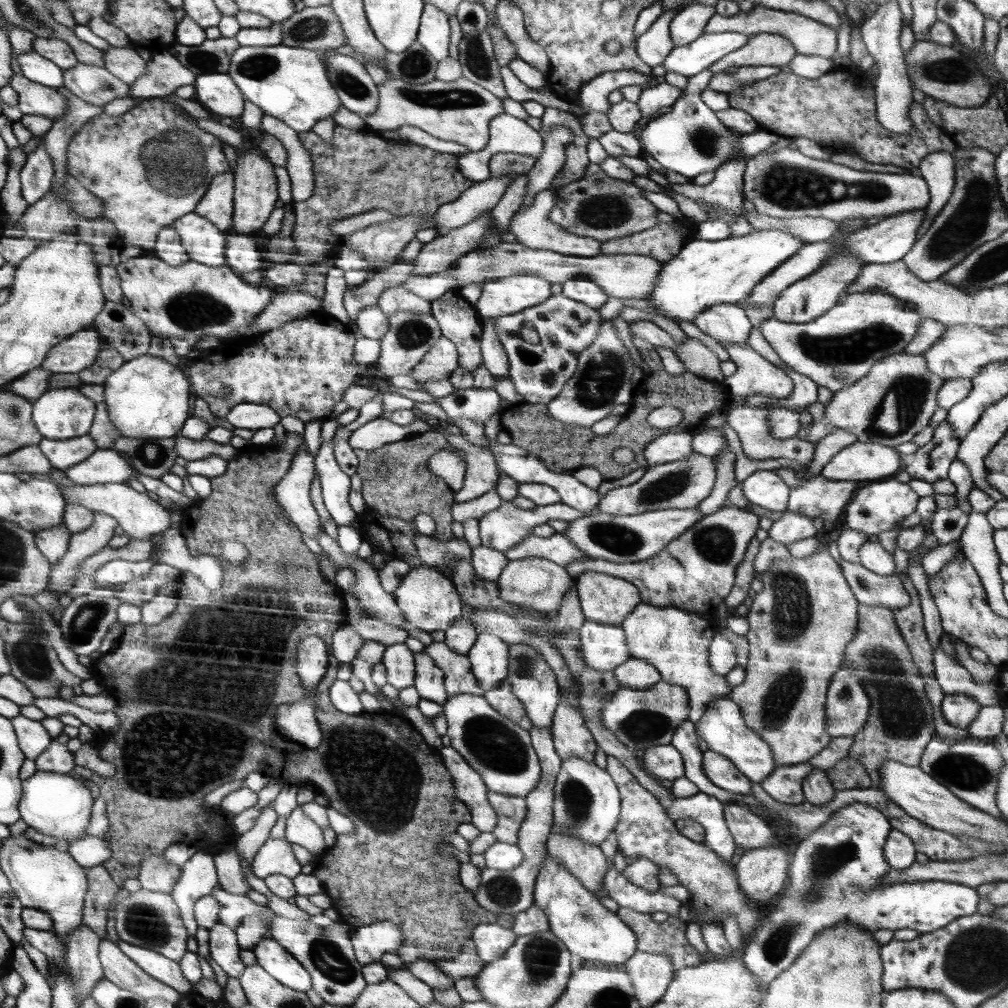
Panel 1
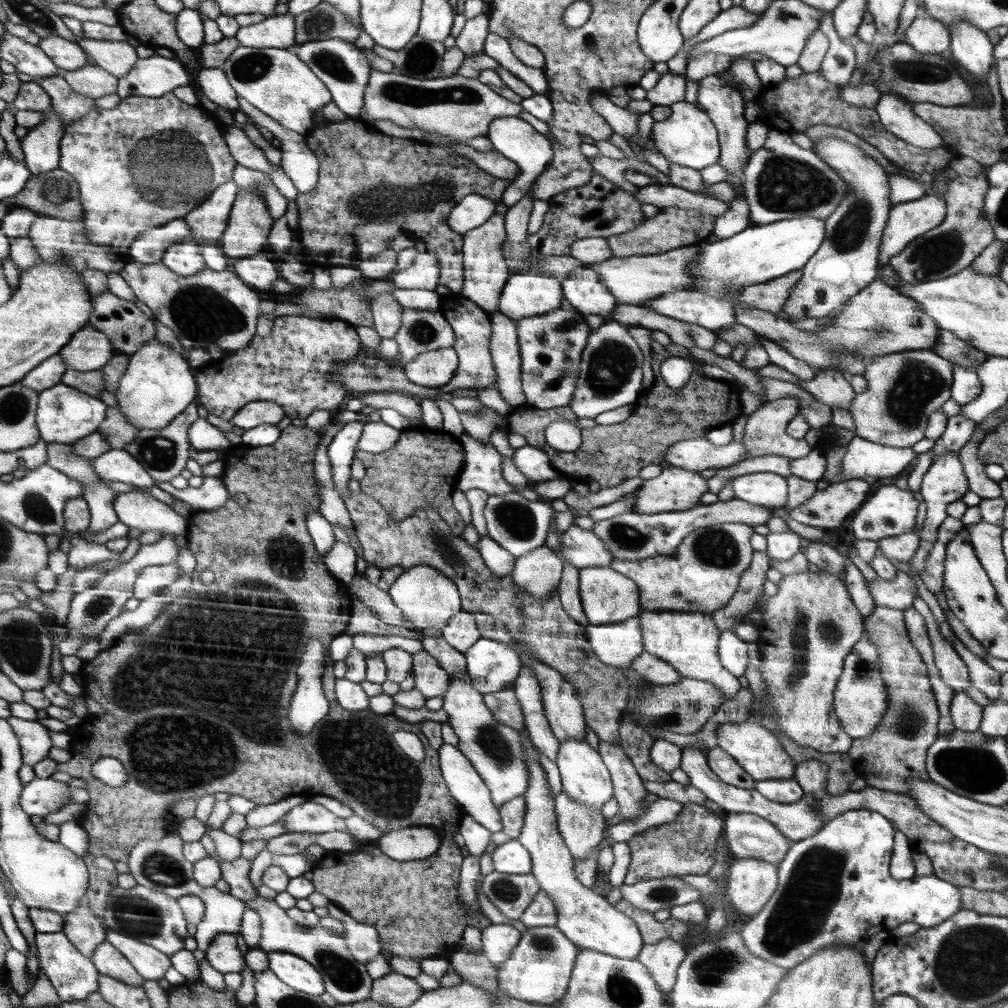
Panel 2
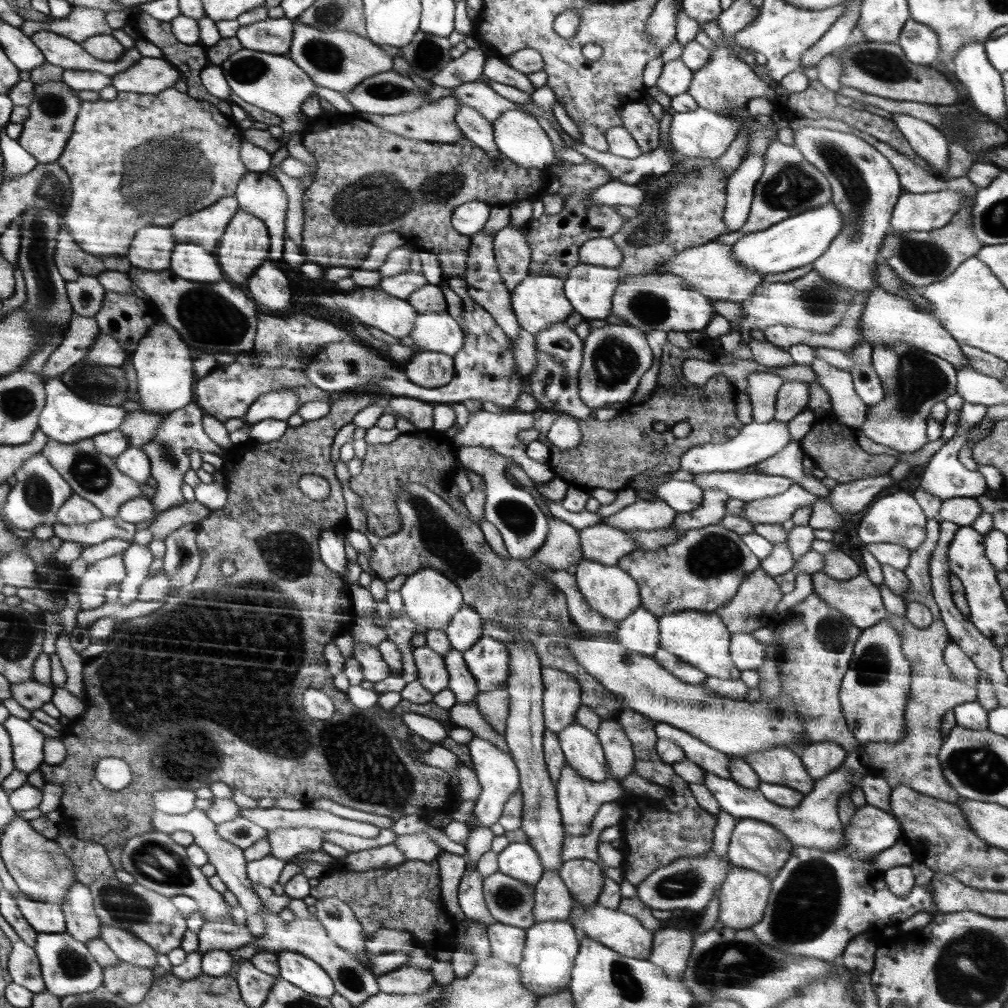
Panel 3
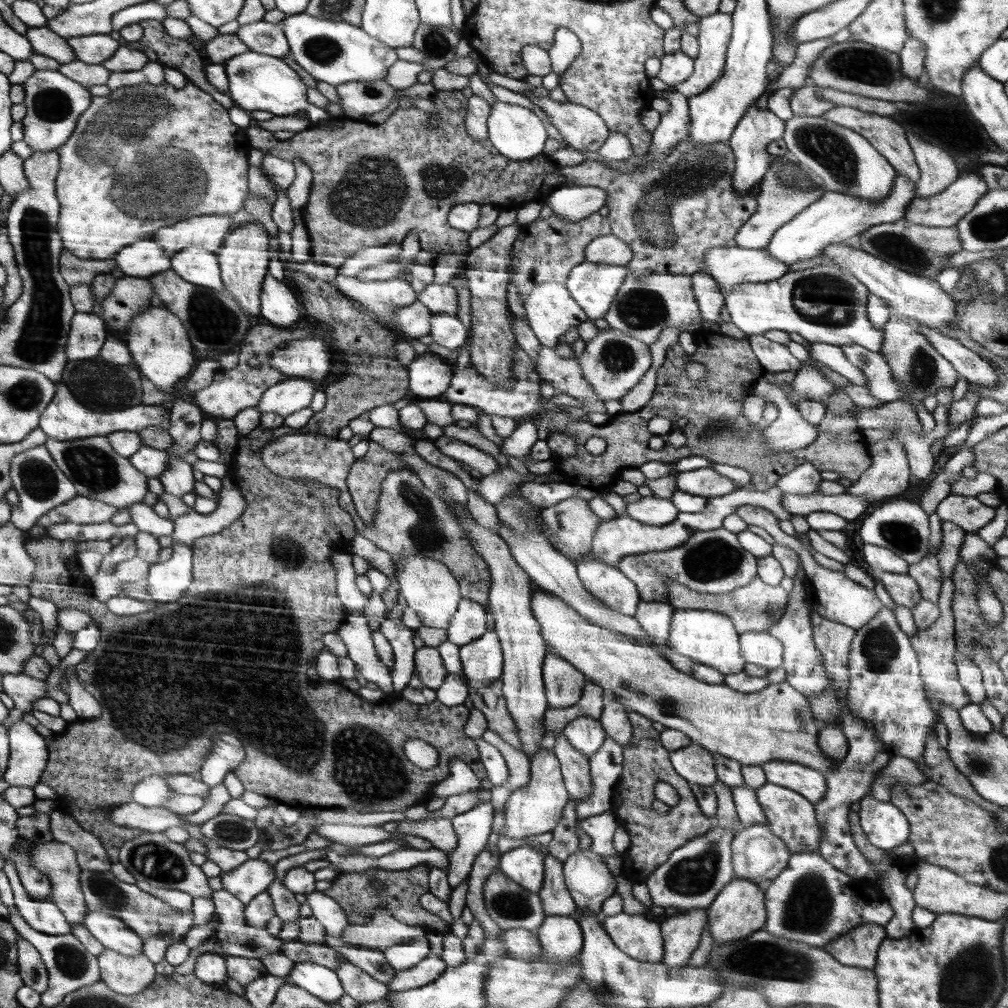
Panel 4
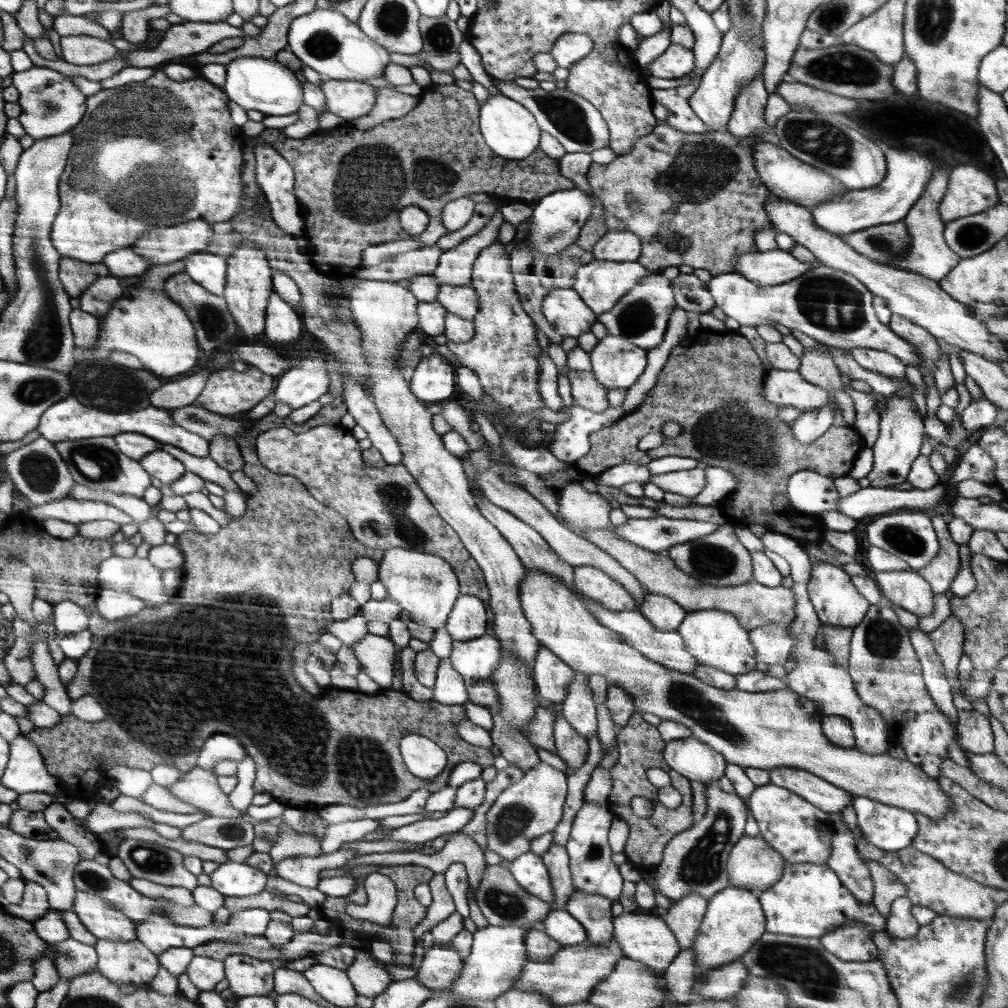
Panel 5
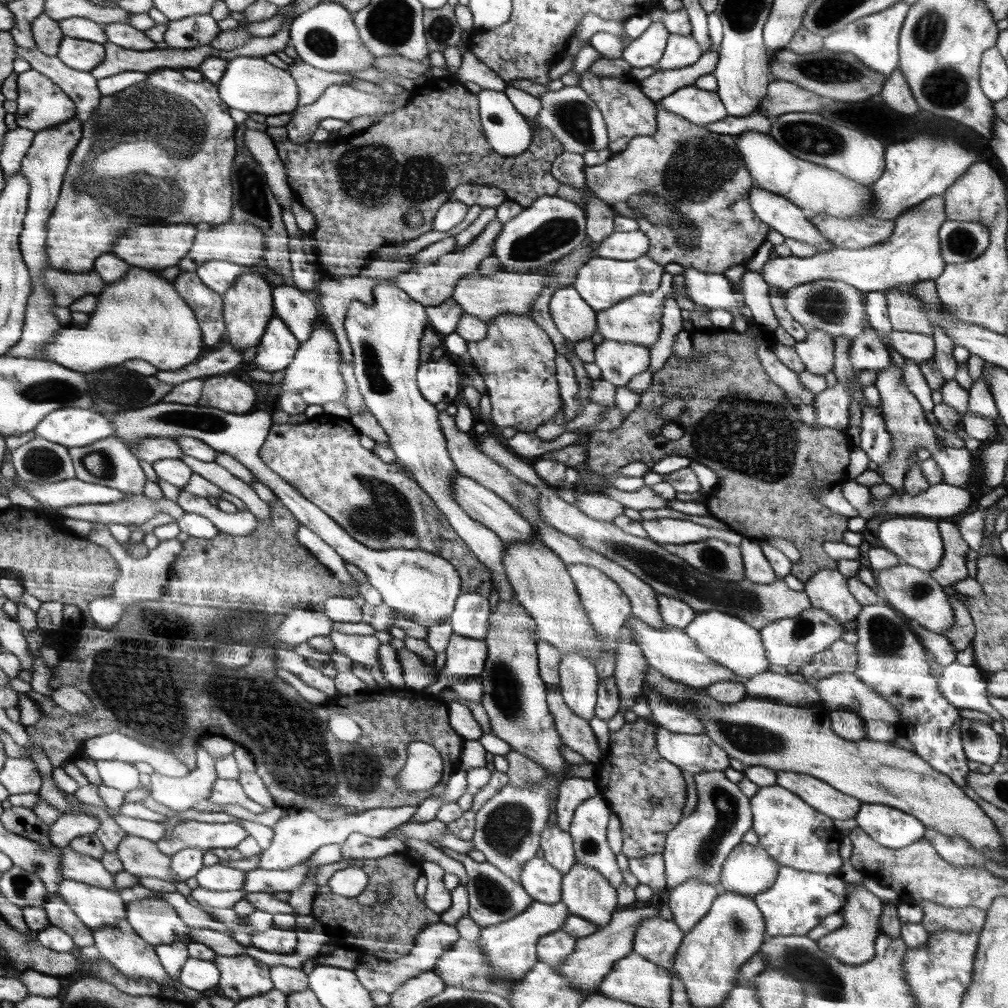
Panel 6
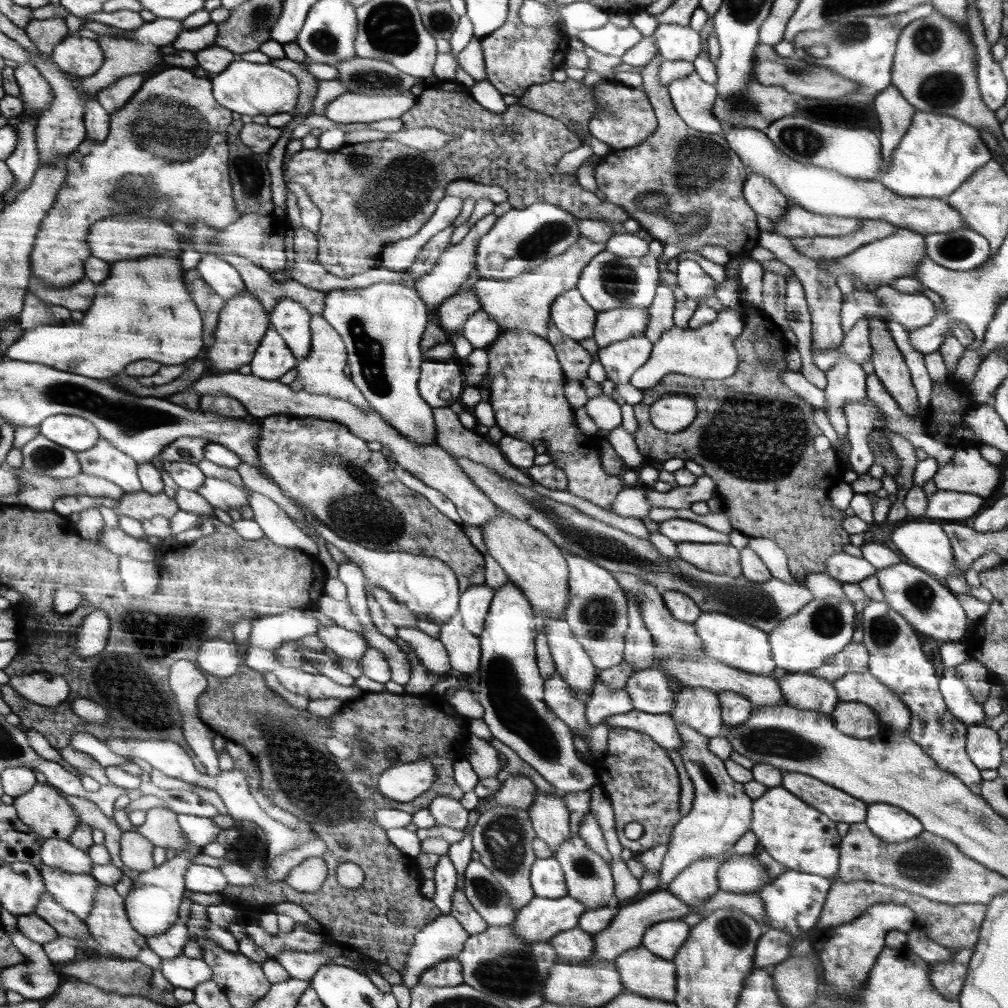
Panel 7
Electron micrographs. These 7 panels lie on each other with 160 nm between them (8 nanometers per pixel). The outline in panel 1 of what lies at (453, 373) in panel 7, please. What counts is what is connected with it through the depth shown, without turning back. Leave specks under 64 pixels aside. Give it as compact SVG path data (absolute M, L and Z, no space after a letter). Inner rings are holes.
M443 335L409 376L416 381L449 379L460 366L460 360L457 346Z

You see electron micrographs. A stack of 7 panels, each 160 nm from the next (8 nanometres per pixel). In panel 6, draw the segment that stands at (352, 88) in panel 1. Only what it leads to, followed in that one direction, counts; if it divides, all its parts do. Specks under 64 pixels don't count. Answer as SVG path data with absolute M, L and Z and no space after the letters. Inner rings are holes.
M321 1L314 8L300 13L290 23L290 43L298 56L312 66L322 70L346 73L373 67L376 56L361 40L354 15L334 2Z

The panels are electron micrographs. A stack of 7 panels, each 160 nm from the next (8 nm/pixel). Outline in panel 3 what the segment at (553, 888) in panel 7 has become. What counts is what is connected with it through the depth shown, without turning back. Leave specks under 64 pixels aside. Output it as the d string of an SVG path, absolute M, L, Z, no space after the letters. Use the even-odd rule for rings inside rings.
M512 842L498 854L498 871L534 886L544 875L538 853L526 842Z

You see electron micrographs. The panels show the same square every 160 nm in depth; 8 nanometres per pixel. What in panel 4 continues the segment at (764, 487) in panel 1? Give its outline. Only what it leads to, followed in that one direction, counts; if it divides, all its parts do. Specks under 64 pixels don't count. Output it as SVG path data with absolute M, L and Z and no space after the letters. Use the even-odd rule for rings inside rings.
M804 463L782 476L774 489L780 490L783 494L814 494L818 493L819 484L821 483L820 471L812 463ZM710 468L680 472L676 476L676 489L698 496L722 496L740 489L734 481L714 472Z

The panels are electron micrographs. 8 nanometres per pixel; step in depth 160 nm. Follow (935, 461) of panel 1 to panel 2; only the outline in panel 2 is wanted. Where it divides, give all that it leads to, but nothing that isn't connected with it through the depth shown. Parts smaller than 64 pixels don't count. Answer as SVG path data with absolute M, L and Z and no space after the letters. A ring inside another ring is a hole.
M962 414L948 418L945 431L935 440L933 461L942 453L957 453L971 439L975 428L977 423L966 420Z

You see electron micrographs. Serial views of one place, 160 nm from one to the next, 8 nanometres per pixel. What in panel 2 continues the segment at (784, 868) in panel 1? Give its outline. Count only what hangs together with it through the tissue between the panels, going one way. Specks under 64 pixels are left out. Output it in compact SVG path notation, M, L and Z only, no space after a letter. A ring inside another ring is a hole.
M737 859L727 874L724 898L746 918L754 917L768 903L778 888L776 864L758 859Z

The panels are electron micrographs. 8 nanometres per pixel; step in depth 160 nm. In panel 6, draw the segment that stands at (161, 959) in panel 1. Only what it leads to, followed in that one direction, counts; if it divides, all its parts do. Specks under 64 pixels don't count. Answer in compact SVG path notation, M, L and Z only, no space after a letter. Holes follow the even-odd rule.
M64 879L64 882L60 882L58 896L66 901L74 914L92 930L113 925L127 915L127 905L117 892L110 888Z

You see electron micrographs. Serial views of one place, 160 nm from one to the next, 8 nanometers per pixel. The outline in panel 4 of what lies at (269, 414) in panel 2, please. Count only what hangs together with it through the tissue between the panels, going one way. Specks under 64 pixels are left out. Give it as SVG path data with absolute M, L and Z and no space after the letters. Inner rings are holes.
M290 377L267 390L258 403L260 414L278 414L284 418L310 407L316 384L302 377Z

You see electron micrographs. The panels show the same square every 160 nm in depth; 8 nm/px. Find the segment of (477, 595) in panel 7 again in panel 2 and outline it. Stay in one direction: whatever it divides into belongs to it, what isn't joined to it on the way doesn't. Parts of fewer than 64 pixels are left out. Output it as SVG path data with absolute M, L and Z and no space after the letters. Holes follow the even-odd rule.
M461 610L446 624L442 629L443 637L450 645L453 645L458 652L465 653L473 646L477 640L480 640L480 632L476 630L474 614L472 612Z

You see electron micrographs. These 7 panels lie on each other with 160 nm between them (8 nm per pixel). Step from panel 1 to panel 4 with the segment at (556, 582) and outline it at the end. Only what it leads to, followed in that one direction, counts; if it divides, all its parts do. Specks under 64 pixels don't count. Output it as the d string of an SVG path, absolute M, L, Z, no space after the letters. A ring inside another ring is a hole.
M578 497L540 510L540 515L547 524L544 536L555 549L576 563L579 556L592 550L595 532L604 522L590 510L587 500Z

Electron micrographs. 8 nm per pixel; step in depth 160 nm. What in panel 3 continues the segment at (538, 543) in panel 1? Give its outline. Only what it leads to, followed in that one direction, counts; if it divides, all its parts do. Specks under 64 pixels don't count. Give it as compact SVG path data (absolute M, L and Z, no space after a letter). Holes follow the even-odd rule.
M604 523L580 529L583 558L605 565L617 565L623 556L636 548L629 531Z

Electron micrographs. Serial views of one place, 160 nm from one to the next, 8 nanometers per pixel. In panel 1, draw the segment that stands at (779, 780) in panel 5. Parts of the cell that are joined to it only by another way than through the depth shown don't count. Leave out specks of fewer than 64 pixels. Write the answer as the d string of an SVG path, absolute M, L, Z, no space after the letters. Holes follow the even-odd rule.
M729 697L713 700L696 726L700 738L708 744L709 750L729 758L751 782L760 783L778 767L768 743L746 726L743 712Z

